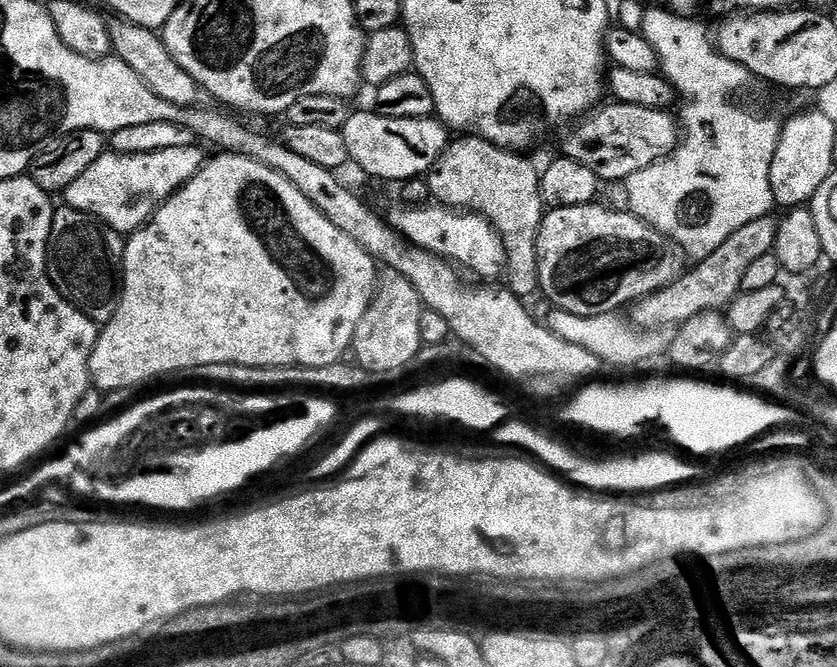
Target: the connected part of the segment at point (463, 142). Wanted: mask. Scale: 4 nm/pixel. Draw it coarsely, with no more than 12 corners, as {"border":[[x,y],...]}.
{"border":[[461,135],[426,177],[431,199],[489,220],[507,287],[537,295],[541,169]]}

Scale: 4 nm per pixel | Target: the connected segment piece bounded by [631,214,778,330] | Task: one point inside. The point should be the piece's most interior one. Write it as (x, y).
(716, 283)

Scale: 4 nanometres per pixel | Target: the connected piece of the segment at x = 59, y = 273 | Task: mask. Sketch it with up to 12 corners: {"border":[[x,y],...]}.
{"border":[[53,211],[48,277],[96,314],[118,288],[121,233]]}

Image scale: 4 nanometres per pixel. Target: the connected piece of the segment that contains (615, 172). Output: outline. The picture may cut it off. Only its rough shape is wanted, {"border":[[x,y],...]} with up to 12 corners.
{"border":[[619,102],[579,117],[559,155],[627,182],[682,139],[671,111]]}

